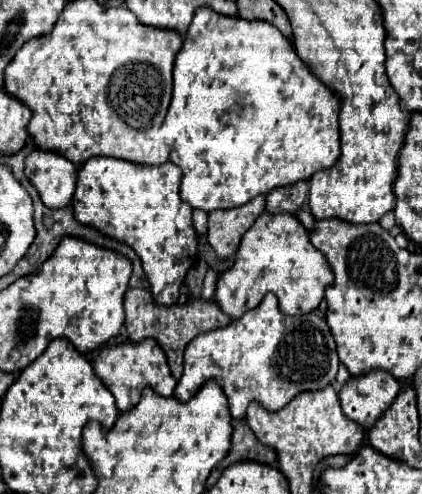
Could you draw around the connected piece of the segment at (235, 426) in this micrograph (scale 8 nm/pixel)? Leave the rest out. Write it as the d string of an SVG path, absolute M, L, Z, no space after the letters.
M232 420L232 440L230 440L230 452L226 460L222 462L224 466L230 466L234 462L260 462L260 464L276 464L276 452L256 440L252 430L246 426L242 420Z

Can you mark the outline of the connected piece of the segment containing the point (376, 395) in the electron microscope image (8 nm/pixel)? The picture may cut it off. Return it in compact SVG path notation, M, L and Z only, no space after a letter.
M372 370L364 376L350 378L338 392L342 412L348 420L370 430L380 414L396 400L402 382L384 370Z

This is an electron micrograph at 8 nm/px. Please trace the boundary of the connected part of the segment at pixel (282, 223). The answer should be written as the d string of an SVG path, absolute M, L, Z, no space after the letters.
M260 214L254 226L242 236L236 252L236 264L218 278L216 304L232 318L256 308L262 298L272 292L278 298L280 312L288 316L310 314L324 300L324 292L332 286L334 274L308 238L306 228L294 214Z

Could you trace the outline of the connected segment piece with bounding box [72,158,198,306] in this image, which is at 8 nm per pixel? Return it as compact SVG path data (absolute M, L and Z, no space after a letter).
M90 158L78 170L76 192L72 198L74 218L80 224L96 228L100 234L128 244L138 254L138 258L142 260L146 280L150 282L150 292L154 302L166 306L176 304L184 276L196 260L196 246L198 246L196 230L192 228L192 208L186 206L178 196L180 180L182 180L180 168L172 162L166 162L162 166L138 166L116 158Z

